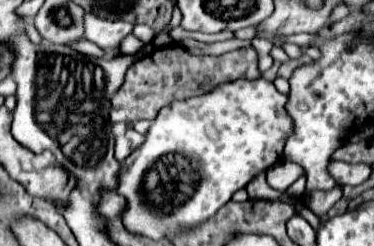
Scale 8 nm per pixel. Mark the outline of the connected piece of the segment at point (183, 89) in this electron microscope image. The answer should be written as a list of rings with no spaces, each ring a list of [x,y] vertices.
[[[167,45],[163,49],[155,49],[147,57],[135,61],[127,73],[125,81],[119,87],[119,91],[111,99],[111,123],[135,123],[141,119],[153,121],[165,105],[171,105],[173,101],[183,101],[189,97],[199,97],[221,83],[237,81],[237,79],[257,79],[261,77],[257,69],[257,53],[253,47],[237,49],[231,53],[223,53],[219,57],[215,55],[191,55],[189,51],[183,51],[179,45]]]

